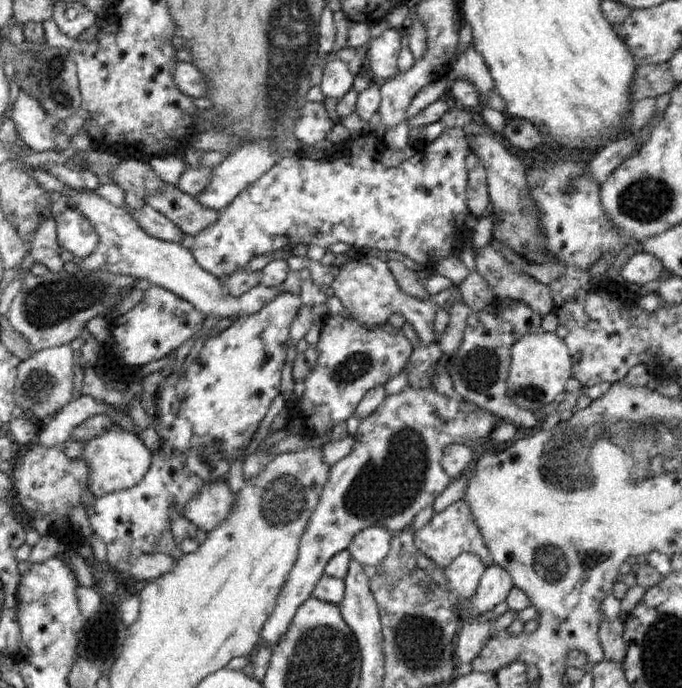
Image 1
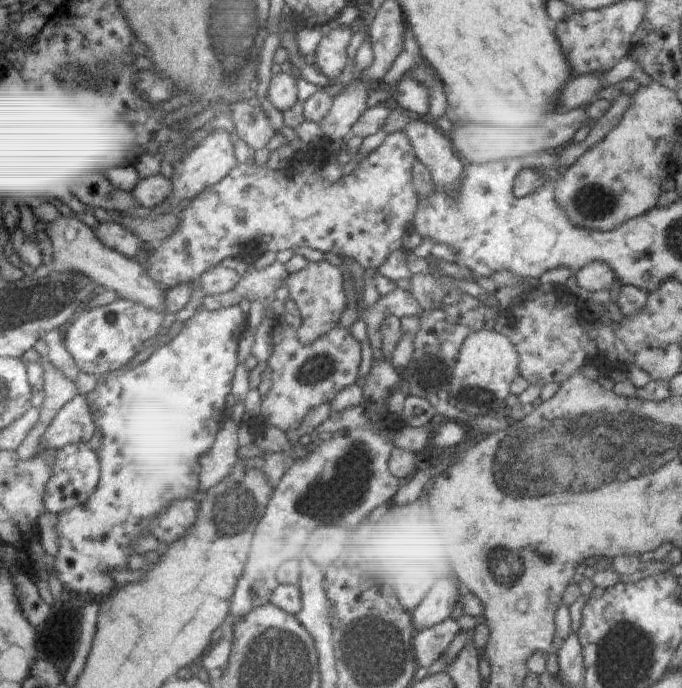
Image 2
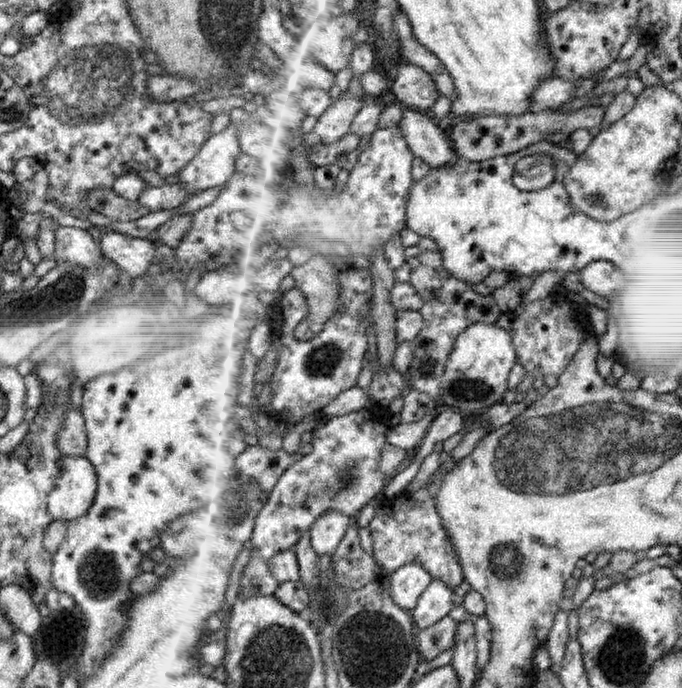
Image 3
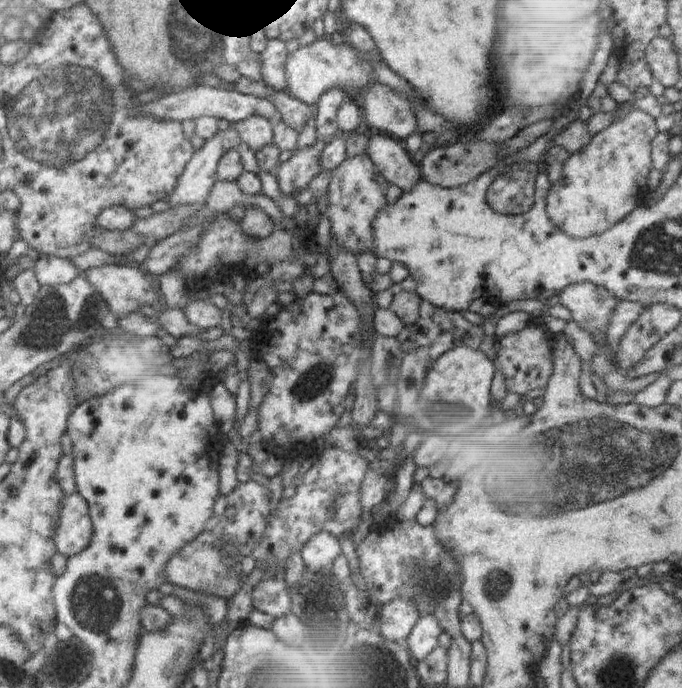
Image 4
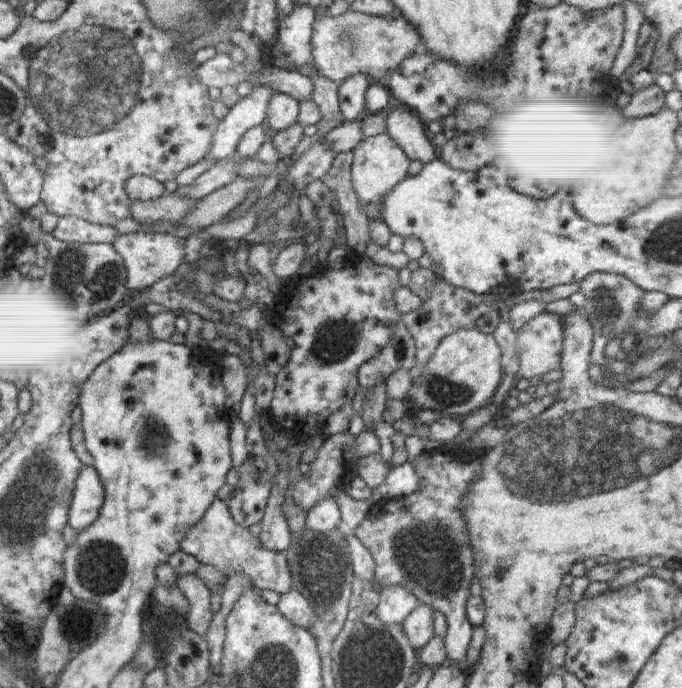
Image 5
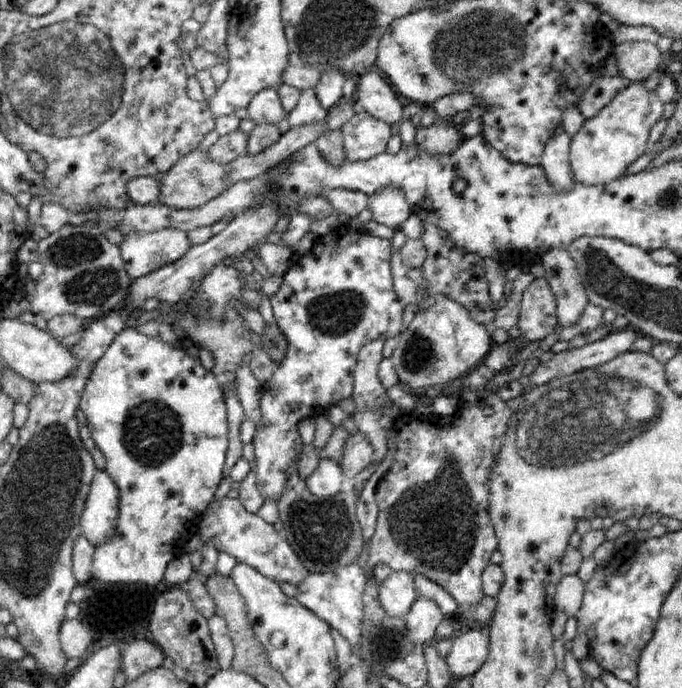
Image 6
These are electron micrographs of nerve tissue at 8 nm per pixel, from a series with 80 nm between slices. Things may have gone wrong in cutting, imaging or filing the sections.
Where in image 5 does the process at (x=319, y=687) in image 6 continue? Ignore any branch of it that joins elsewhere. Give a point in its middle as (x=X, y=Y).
(x=278, y=665)

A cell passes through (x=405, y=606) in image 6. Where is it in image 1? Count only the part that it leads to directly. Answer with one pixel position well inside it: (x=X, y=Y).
(x=463, y=575)

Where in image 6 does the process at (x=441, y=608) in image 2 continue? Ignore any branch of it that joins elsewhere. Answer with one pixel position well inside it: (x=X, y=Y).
(x=422, y=621)

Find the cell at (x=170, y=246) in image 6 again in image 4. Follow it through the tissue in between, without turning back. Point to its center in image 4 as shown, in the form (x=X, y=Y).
(x=128, y=289)

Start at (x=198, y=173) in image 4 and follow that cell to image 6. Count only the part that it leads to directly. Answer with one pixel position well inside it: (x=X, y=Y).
(x=257, y=43)

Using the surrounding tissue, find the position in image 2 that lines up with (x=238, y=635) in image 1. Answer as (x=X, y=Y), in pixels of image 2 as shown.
(x=193, y=641)

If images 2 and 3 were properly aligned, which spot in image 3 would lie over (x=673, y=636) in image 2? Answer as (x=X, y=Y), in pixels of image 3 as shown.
(x=674, y=630)

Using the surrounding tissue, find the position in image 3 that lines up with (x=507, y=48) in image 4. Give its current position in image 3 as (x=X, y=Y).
(x=537, y=26)

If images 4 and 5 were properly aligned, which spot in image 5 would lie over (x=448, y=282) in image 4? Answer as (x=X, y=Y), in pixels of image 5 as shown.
(x=467, y=263)

